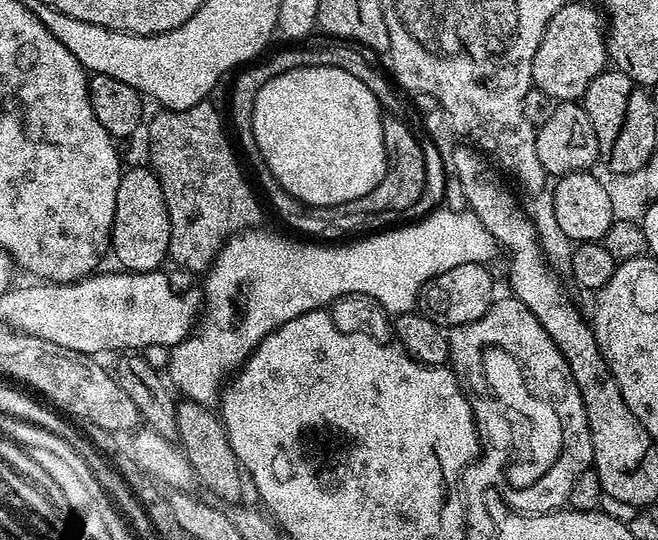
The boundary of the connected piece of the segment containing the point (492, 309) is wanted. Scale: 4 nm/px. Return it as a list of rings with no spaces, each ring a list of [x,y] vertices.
[[[497,299],[488,307],[486,314],[482,314],[482,318],[448,332],[448,355],[451,367],[460,378],[465,378],[464,376],[470,375],[471,372],[479,373],[482,350],[501,348],[517,359],[525,373],[552,372],[551,404],[555,413],[558,414],[562,430],[568,428],[568,432],[574,434],[573,436],[562,434],[562,442],[568,440],[568,444],[588,444],[588,436],[584,436],[584,432],[589,430],[586,410],[582,406],[582,394],[578,394],[578,386],[570,374],[568,359],[560,353],[558,346],[554,346],[542,322],[534,318],[532,311],[521,300],[507,299]]]

